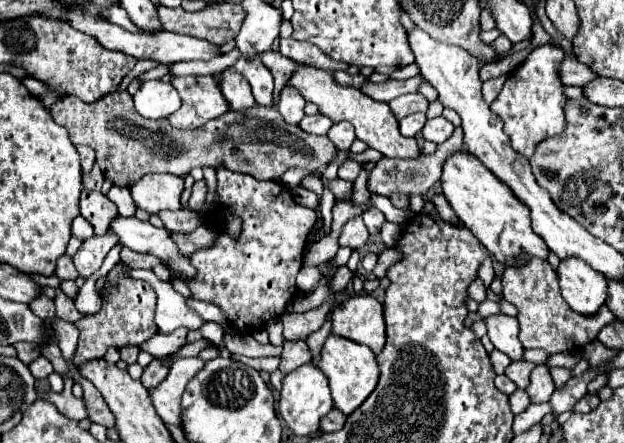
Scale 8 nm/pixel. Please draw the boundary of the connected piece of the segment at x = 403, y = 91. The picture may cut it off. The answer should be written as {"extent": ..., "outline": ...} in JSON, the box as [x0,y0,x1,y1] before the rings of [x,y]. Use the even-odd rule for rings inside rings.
{"extent":[360,75,424,103],"outline":[[[420,75],[412,77],[412,79],[406,79],[406,81],[384,81],[384,83],[370,83],[368,81],[360,87],[360,91],[374,101],[390,103],[392,99],[396,99],[400,95],[408,95],[408,93],[418,91],[418,87],[422,83],[424,83],[424,79]]]}

